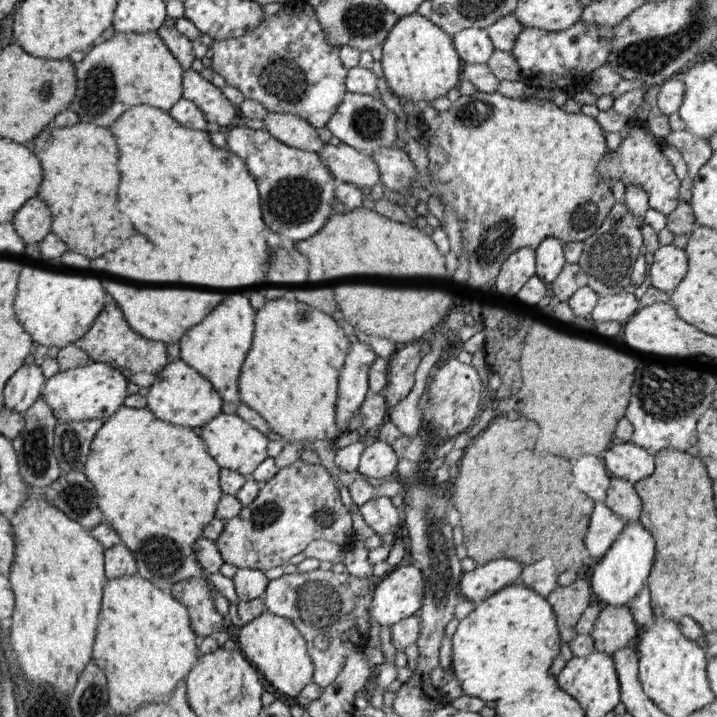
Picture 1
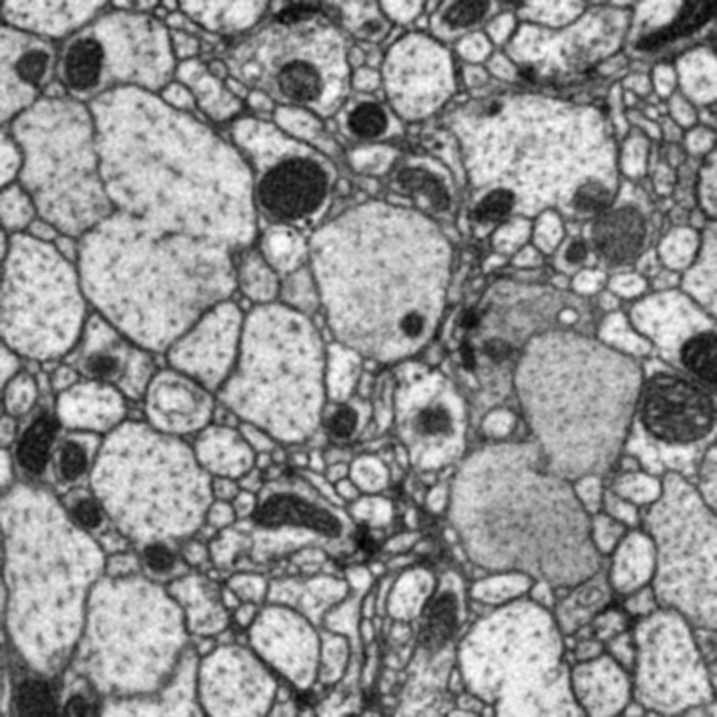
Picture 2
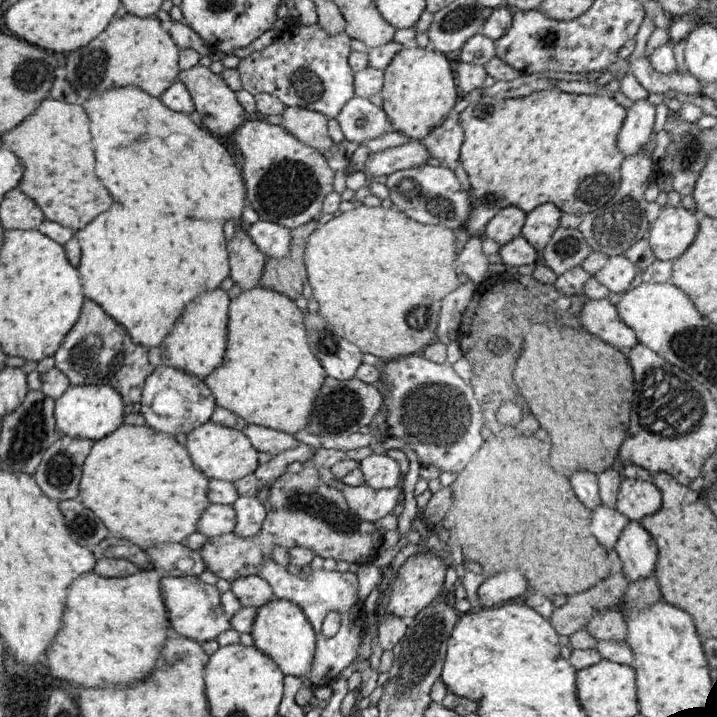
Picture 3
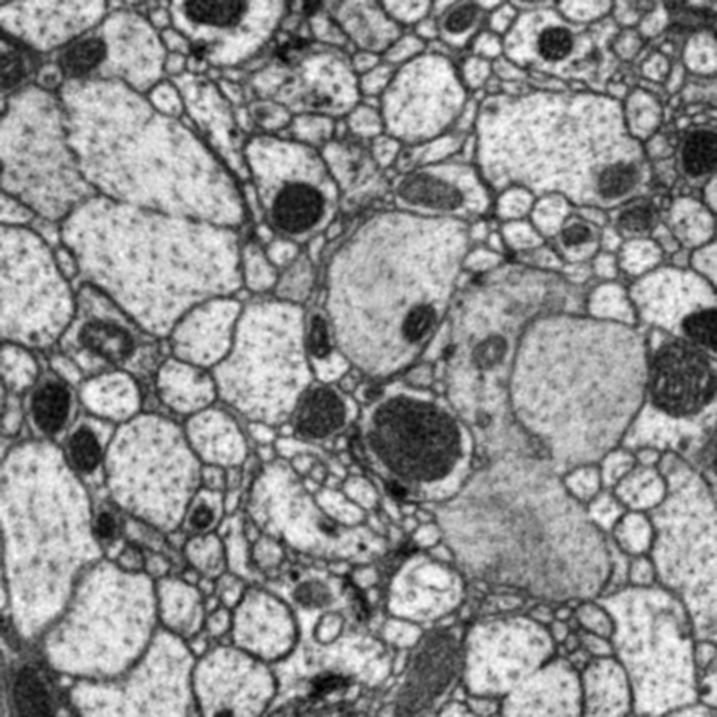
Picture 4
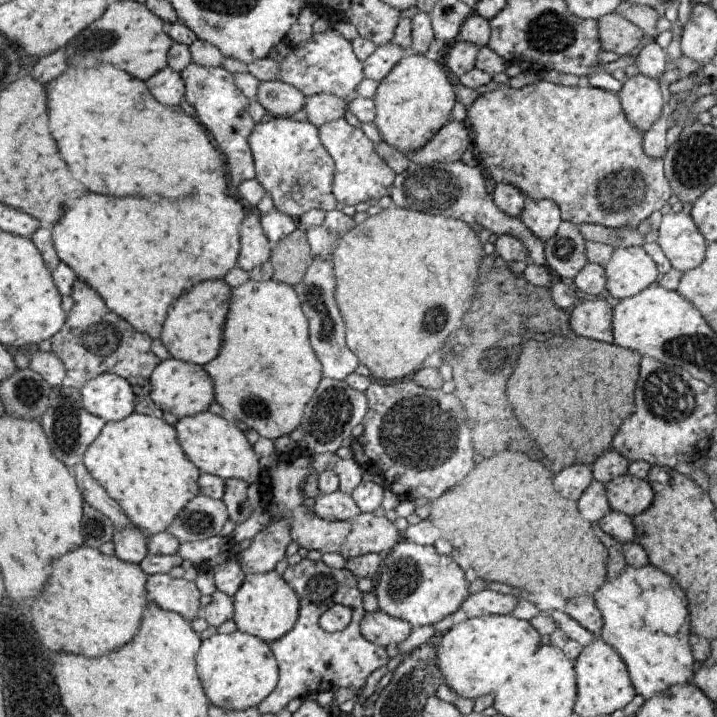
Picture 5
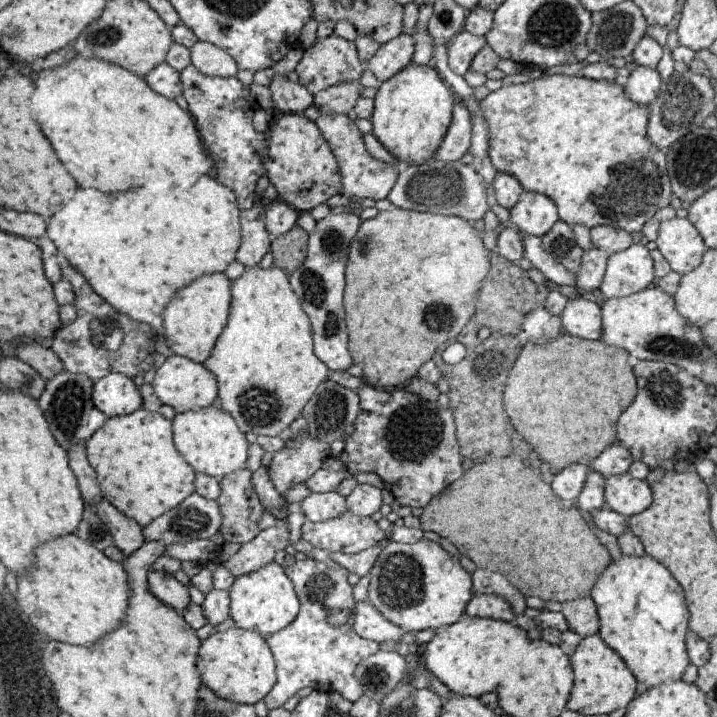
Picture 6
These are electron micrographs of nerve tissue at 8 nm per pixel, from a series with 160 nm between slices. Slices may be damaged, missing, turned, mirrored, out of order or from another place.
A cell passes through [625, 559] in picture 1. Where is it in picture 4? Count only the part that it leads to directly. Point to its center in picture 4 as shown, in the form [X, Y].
[633, 532]

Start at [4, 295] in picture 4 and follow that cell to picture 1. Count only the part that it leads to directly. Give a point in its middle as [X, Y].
[59, 293]

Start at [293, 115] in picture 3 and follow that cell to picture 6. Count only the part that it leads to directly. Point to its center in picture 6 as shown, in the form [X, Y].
[341, 98]

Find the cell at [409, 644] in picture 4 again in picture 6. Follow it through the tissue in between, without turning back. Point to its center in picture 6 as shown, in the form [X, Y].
[368, 622]

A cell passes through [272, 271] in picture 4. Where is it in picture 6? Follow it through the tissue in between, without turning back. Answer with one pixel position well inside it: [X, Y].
[256, 242]

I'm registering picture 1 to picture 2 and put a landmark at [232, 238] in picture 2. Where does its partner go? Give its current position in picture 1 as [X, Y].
[232, 250]

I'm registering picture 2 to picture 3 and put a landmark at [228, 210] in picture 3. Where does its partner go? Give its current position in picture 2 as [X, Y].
[233, 212]

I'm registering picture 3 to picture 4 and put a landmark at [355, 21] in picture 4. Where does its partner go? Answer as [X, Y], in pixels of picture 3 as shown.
[354, 16]

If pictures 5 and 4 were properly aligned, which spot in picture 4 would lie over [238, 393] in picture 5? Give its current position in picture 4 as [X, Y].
[237, 387]

